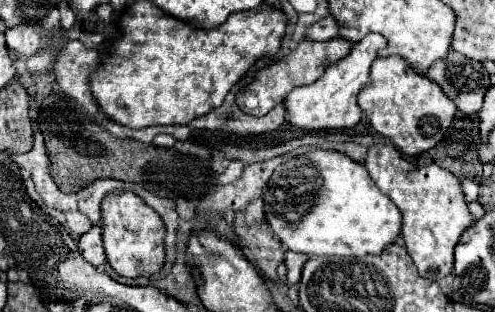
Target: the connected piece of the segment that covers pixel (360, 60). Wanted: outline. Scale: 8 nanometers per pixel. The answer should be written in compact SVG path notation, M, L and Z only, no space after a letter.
M367 34L363 40L355 42L351 52L339 62L331 64L325 74L315 80L315 84L299 86L289 92L285 98L287 122L303 128L303 130L341 130L353 128L361 120L361 108L357 104L359 92L371 82L371 64L377 58L377 50L385 48L387 40L383 34Z

